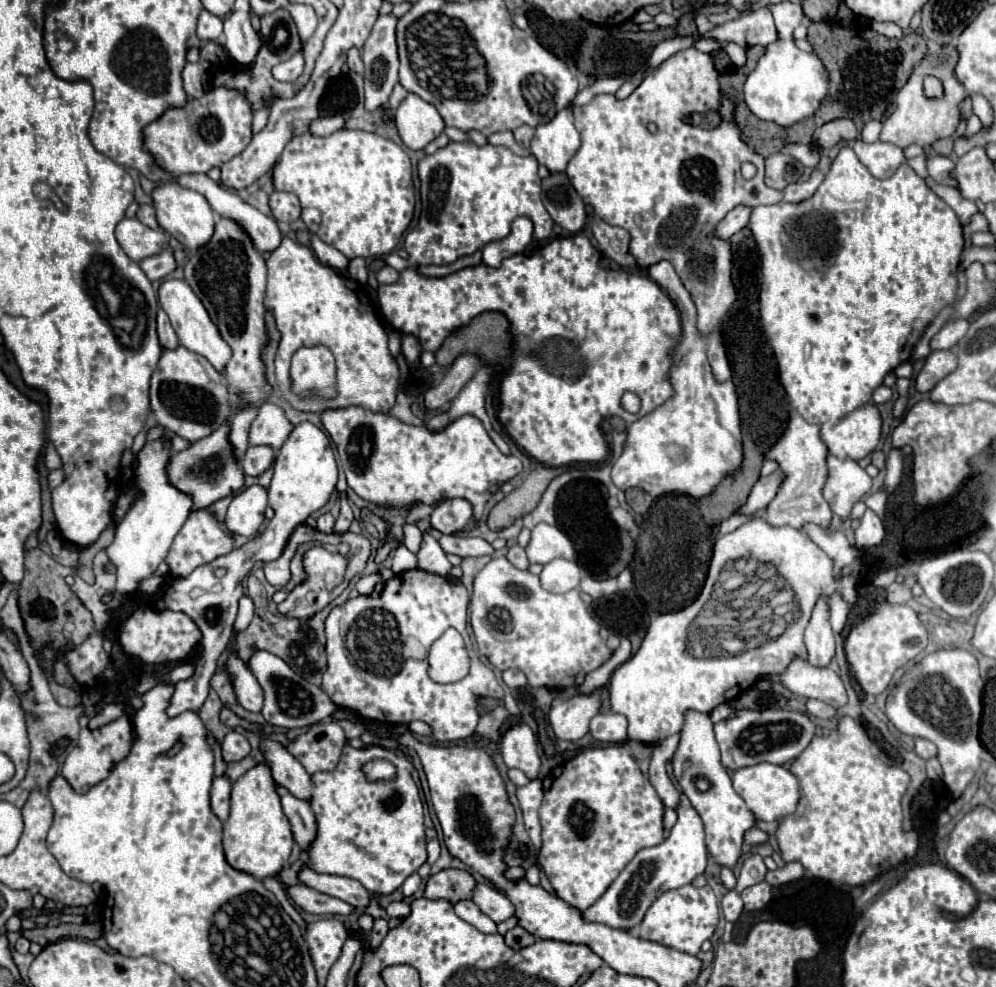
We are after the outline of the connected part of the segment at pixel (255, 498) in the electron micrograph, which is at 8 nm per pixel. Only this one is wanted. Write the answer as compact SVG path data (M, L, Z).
M252 485L232 499L226 513L226 527L234 535L252 537L264 523L266 507L268 507L268 491L262 485Z

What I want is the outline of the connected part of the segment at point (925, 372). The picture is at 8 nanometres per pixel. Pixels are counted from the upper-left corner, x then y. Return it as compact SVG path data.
M932 351L926 357L924 367L916 375L916 381L914 381L916 391L922 395L930 393L936 387L936 383L940 383L948 373L956 369L956 363L958 359L952 351Z

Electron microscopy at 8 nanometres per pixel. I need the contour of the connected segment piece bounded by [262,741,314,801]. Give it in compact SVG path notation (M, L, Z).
M262 741L262 751L266 753L266 763L272 769L272 777L274 781L288 789L294 797L310 801L314 783L310 779L310 775L306 773L306 769L298 763L298 759L294 759L280 743L276 741Z

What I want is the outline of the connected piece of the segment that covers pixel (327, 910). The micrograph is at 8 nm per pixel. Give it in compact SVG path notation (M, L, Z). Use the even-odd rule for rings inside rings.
M290 885L284 889L286 895L306 913L316 913L316 915L350 915L354 911L352 905L334 899L330 895L318 893L306 885Z

